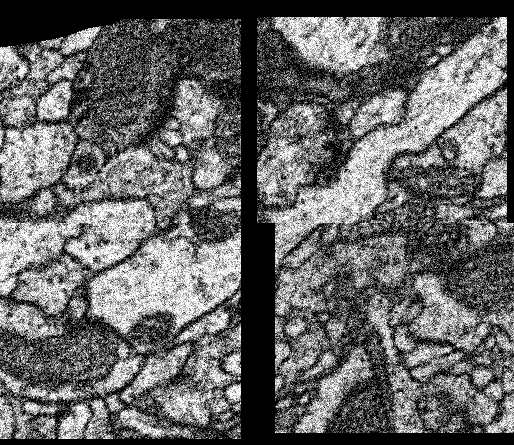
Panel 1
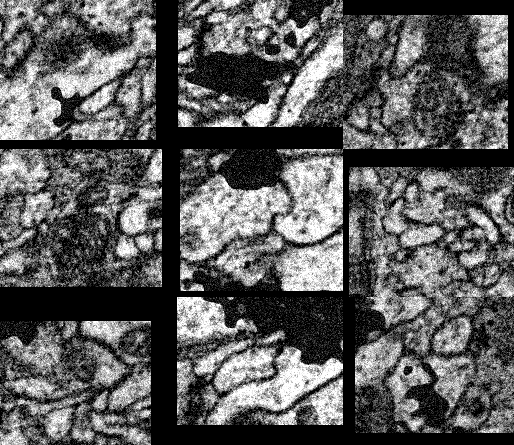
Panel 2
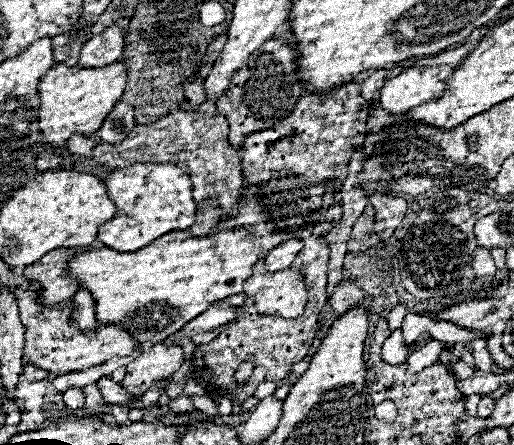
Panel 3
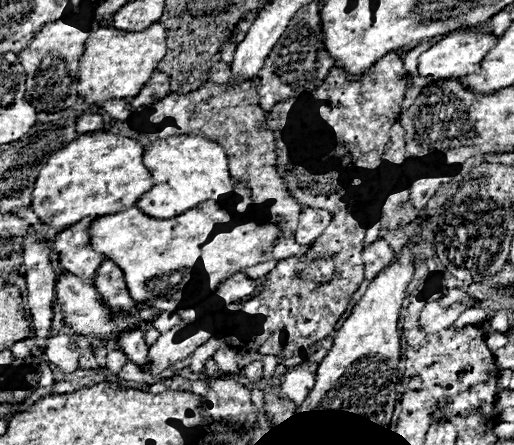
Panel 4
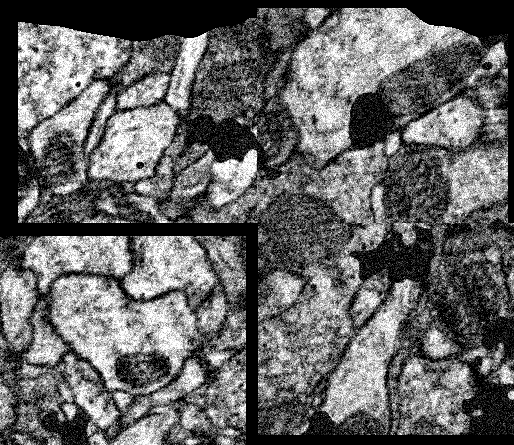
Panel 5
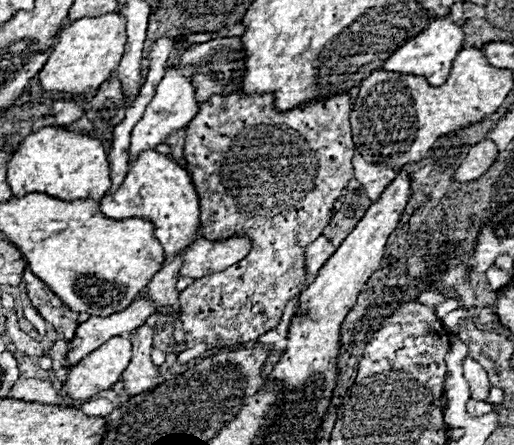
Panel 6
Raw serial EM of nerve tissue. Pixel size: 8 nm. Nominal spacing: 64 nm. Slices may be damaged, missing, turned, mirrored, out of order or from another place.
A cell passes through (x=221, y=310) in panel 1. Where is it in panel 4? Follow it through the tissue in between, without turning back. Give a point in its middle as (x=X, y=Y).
(x=237, y=286)

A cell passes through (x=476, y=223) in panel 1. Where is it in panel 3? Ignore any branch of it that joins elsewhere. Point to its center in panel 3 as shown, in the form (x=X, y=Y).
(x=484, y=265)

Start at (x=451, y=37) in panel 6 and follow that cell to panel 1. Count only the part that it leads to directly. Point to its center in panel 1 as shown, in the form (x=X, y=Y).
(x=387, y=108)

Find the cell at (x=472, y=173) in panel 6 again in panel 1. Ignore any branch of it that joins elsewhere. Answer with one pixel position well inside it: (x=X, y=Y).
(x=501, y=177)

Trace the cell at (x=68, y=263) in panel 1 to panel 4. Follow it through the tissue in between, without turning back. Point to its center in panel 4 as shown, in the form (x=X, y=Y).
(x=73, y=245)

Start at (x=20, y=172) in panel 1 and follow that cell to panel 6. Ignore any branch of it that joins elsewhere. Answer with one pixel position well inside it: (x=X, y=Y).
(x=86, y=52)

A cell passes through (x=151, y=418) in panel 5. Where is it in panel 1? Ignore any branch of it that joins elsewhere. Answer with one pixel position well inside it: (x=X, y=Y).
(x=156, y=371)

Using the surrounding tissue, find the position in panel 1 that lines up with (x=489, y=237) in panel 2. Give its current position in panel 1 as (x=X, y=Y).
(x=503, y=345)

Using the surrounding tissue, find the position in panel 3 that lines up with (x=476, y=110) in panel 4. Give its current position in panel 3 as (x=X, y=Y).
(x=441, y=137)

